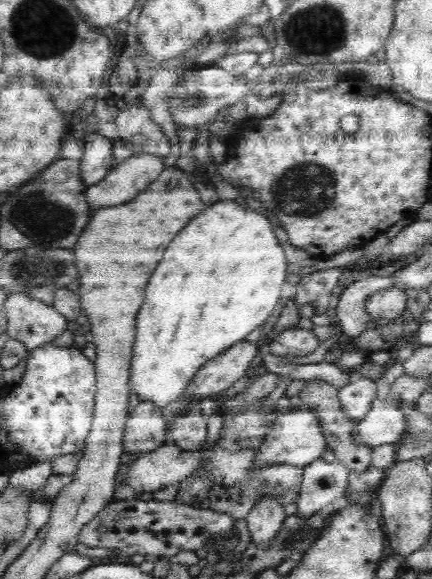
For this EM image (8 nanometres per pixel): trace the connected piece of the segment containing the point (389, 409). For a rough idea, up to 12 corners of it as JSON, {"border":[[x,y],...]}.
{"border":[[390,396],[376,397],[352,434],[375,448],[396,445],[406,417]]}

